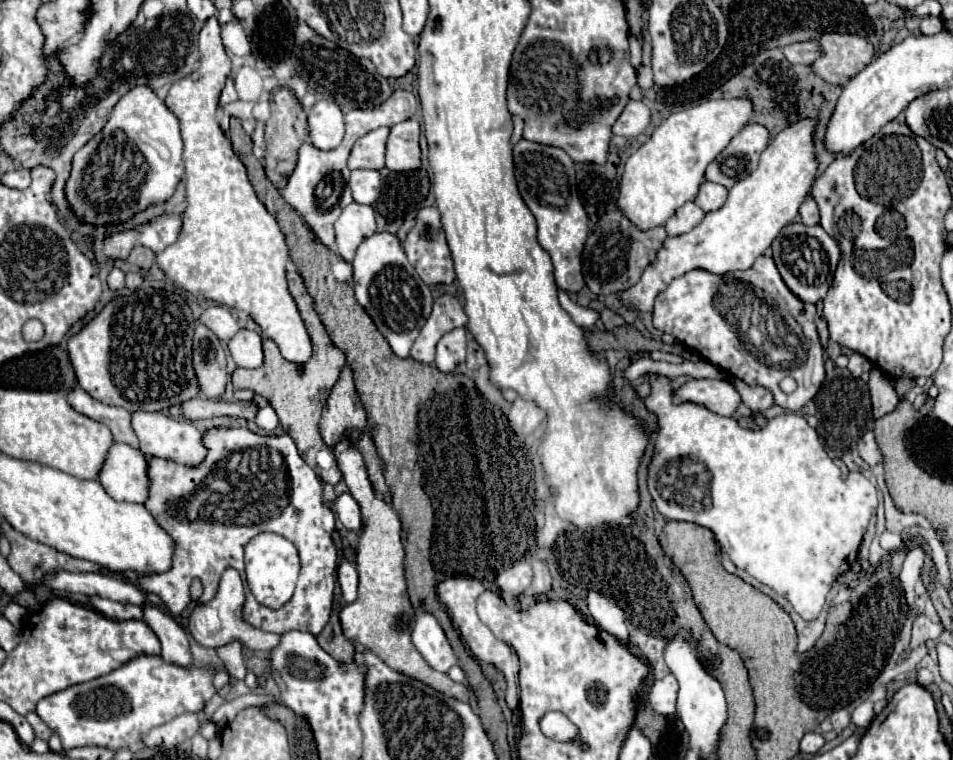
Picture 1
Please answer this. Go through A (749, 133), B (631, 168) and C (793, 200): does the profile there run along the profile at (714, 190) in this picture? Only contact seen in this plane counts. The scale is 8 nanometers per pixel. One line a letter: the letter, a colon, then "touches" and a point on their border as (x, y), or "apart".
A: touches (717, 183)
B: touches (698, 190)
C: touches (721, 206)

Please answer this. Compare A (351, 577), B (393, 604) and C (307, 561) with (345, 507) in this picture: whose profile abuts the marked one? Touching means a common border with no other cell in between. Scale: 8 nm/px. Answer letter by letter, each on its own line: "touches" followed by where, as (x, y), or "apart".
A: apart
B: touches (360, 511)
C: touches (335, 514)

